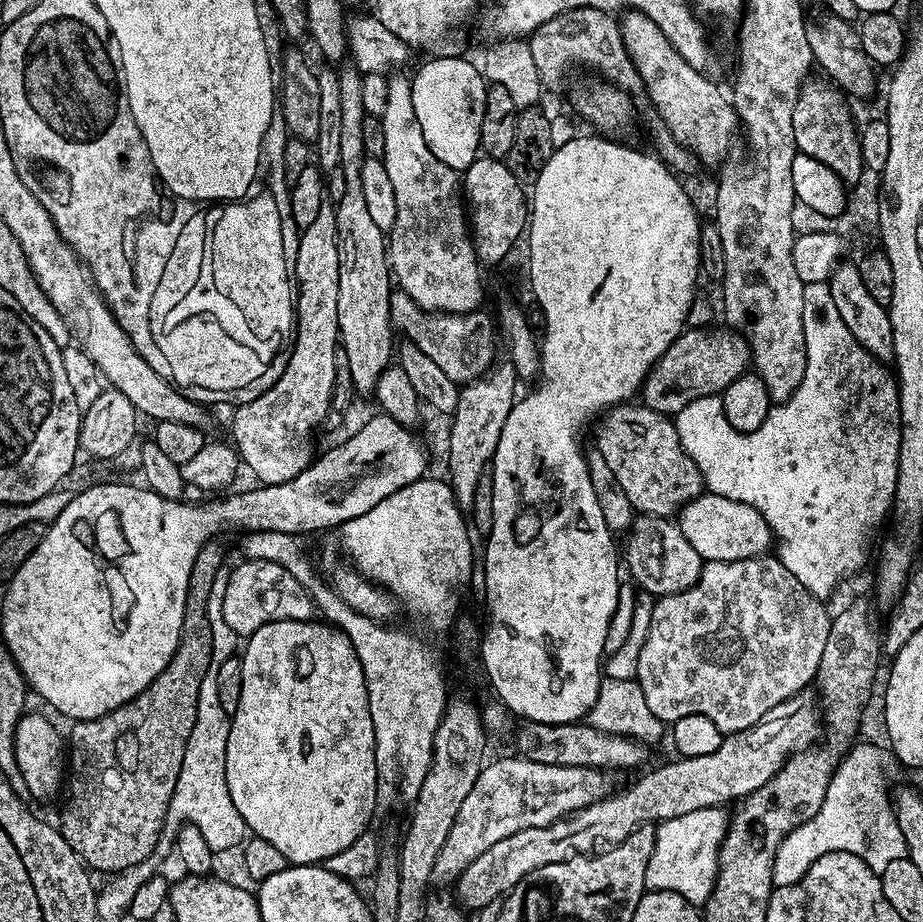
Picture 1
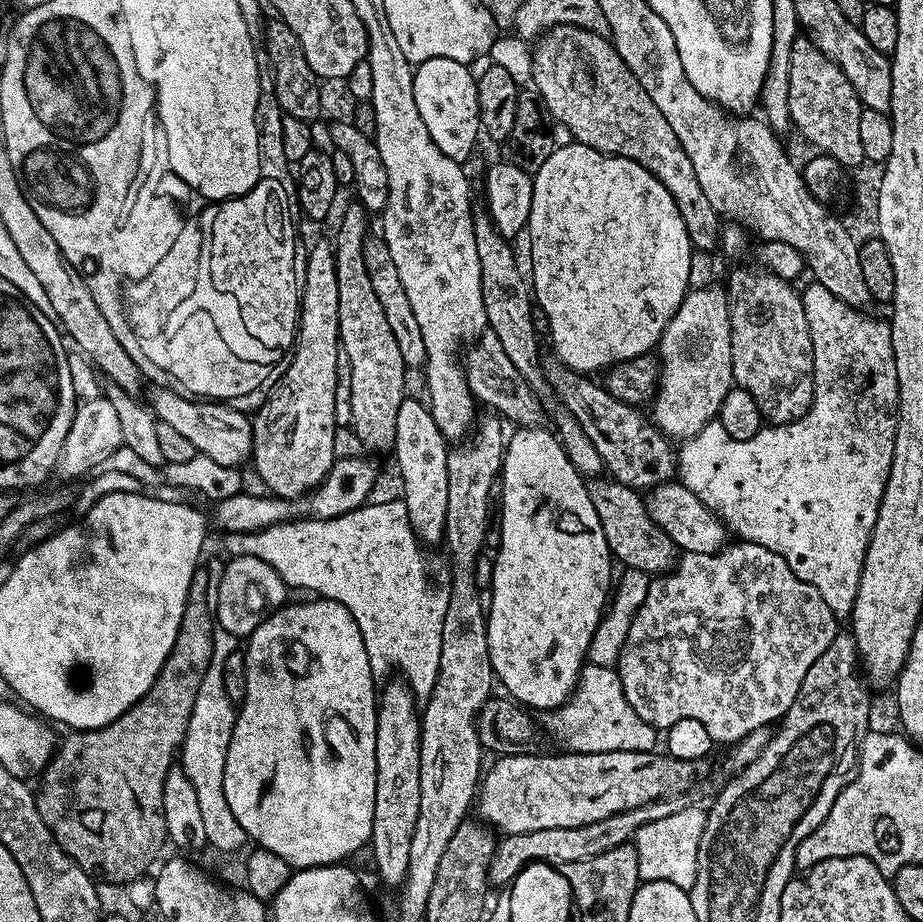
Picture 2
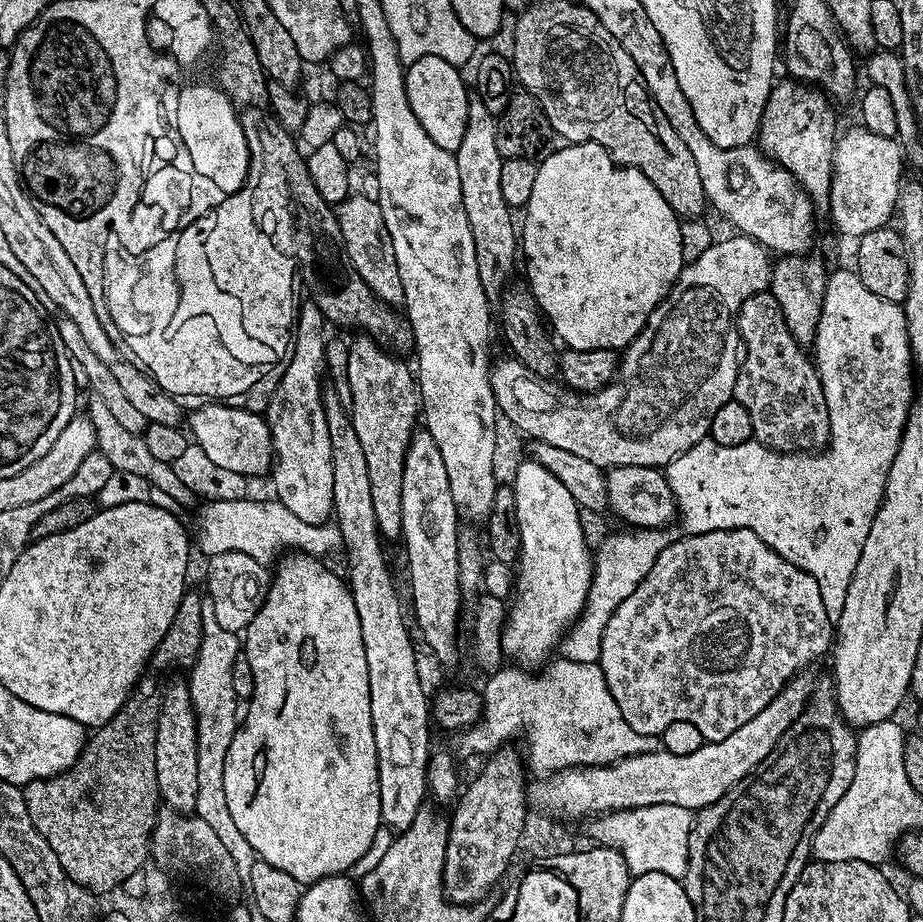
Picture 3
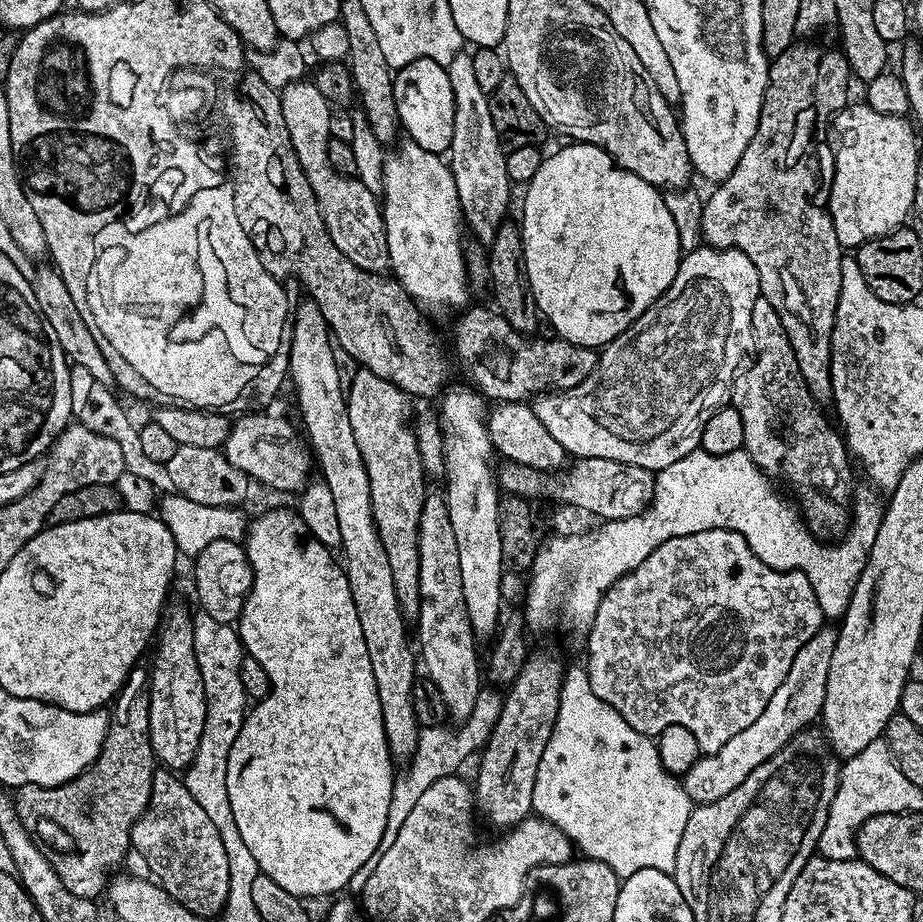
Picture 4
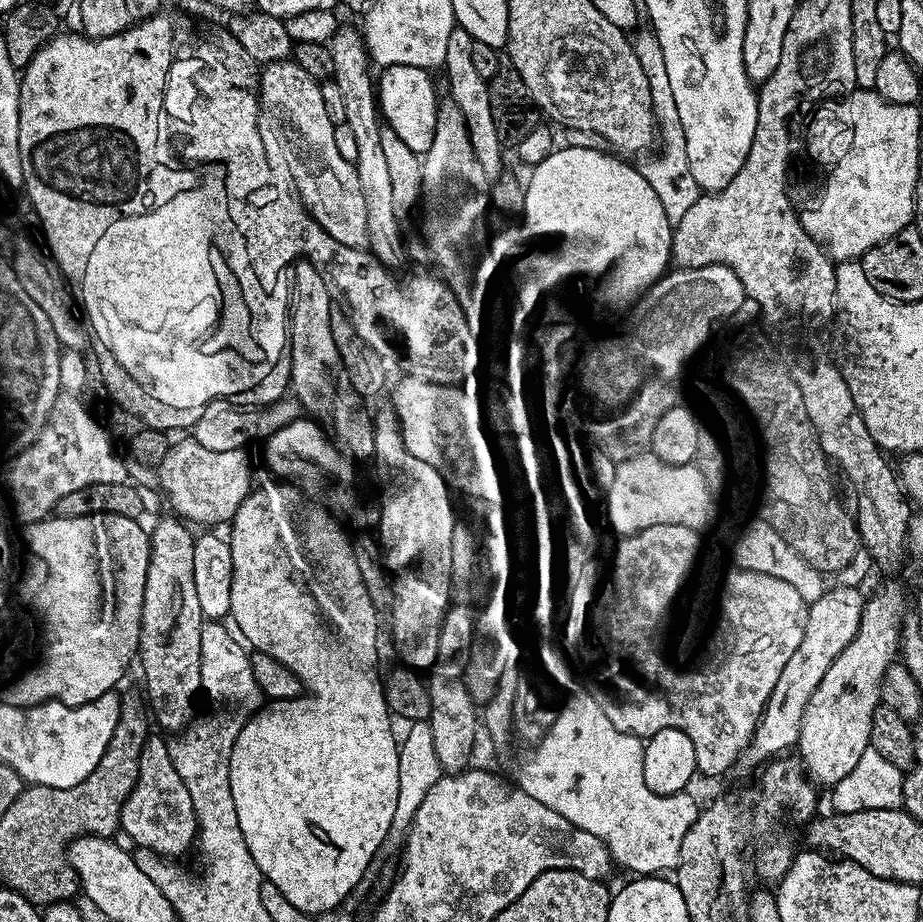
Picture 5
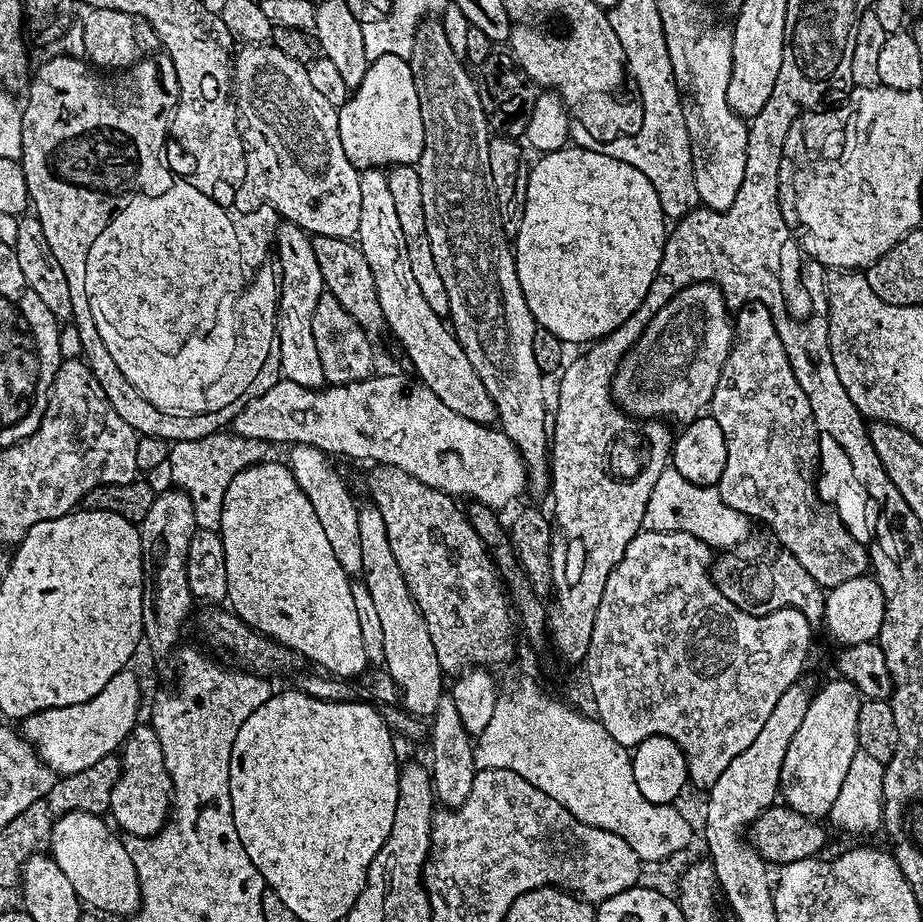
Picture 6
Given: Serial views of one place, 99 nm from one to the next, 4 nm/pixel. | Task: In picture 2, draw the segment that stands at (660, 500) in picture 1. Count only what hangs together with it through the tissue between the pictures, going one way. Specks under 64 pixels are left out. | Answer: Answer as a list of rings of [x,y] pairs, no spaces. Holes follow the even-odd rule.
[[[545,359],[542,364],[544,377],[551,395],[556,395],[561,407],[578,418],[578,426],[586,430],[586,438],[594,442],[594,450],[602,458],[607,475],[619,484],[637,490],[652,490],[657,484],[671,481],[678,472],[678,456],[673,441],[669,440],[639,407],[622,402],[608,393],[603,383],[585,378],[561,360]]]

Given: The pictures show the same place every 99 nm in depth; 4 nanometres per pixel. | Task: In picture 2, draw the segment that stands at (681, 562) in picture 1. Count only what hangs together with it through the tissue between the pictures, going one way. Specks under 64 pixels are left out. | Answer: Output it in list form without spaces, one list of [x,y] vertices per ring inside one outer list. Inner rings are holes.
[[[600,478],[589,487],[588,493],[594,502],[594,510],[598,510],[598,522],[602,522],[602,534],[606,534],[608,549],[619,563],[620,560],[624,563],[625,569],[633,568],[645,574],[664,574],[673,567],[678,548],[651,520],[637,489],[628,488],[611,478]]]

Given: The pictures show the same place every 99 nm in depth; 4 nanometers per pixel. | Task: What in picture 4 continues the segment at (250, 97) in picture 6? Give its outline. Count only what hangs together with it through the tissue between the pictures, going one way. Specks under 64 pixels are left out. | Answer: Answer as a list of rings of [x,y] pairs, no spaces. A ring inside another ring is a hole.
[[[297,82],[283,88],[280,92],[279,117],[285,120],[290,142],[298,154],[298,162],[310,182],[310,190],[314,190],[314,198],[318,198],[318,210],[322,210],[326,230],[334,246],[338,246],[338,250],[342,250],[342,254],[346,254],[354,266],[367,272],[387,273],[390,265],[381,201],[377,193],[366,190],[364,183],[357,180],[355,175],[343,176],[334,170],[334,166],[330,166],[328,141],[332,139],[330,114],[333,105],[322,98],[314,82],[306,83]]]

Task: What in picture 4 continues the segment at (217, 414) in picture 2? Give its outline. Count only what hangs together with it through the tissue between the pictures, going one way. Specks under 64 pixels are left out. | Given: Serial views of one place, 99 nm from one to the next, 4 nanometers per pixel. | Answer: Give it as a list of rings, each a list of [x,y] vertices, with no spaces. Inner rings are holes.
[[[244,414],[231,425],[224,440],[223,454],[249,480],[257,480],[266,486],[285,493],[299,493],[309,483],[308,471],[313,471],[314,457],[305,437],[284,416]]]

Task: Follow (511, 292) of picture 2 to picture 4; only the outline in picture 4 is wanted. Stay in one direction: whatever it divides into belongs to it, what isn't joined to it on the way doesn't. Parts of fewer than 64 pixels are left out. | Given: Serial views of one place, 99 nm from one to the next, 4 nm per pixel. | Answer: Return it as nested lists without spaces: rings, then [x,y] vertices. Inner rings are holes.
[[[462,50],[448,65],[450,90],[454,90],[454,134],[450,141],[450,167],[458,186],[460,211],[463,223],[484,243],[491,245],[494,234],[505,223],[508,199],[514,185],[506,174],[505,145],[500,143],[498,130],[494,130],[494,118],[490,118],[489,93],[478,86],[474,75],[474,62],[467,51]]]

